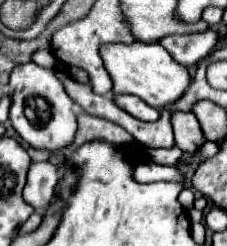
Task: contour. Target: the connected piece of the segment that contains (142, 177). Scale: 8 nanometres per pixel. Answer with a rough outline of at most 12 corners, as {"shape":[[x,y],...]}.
{"shape":[[154,161],[136,165],[138,183],[176,181],[184,183],[178,167]]}

